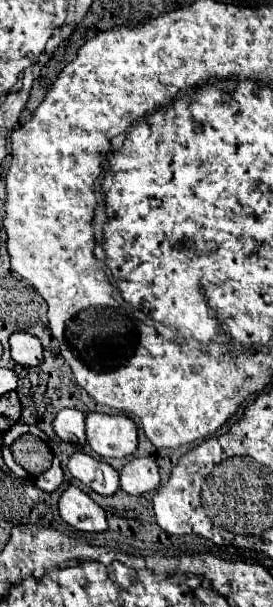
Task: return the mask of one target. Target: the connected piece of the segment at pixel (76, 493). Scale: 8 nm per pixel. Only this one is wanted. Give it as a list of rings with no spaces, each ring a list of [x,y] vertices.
[[[69,486],[59,498],[59,514],[81,532],[105,532],[107,520],[101,506],[97,506],[83,490],[77,486]]]

